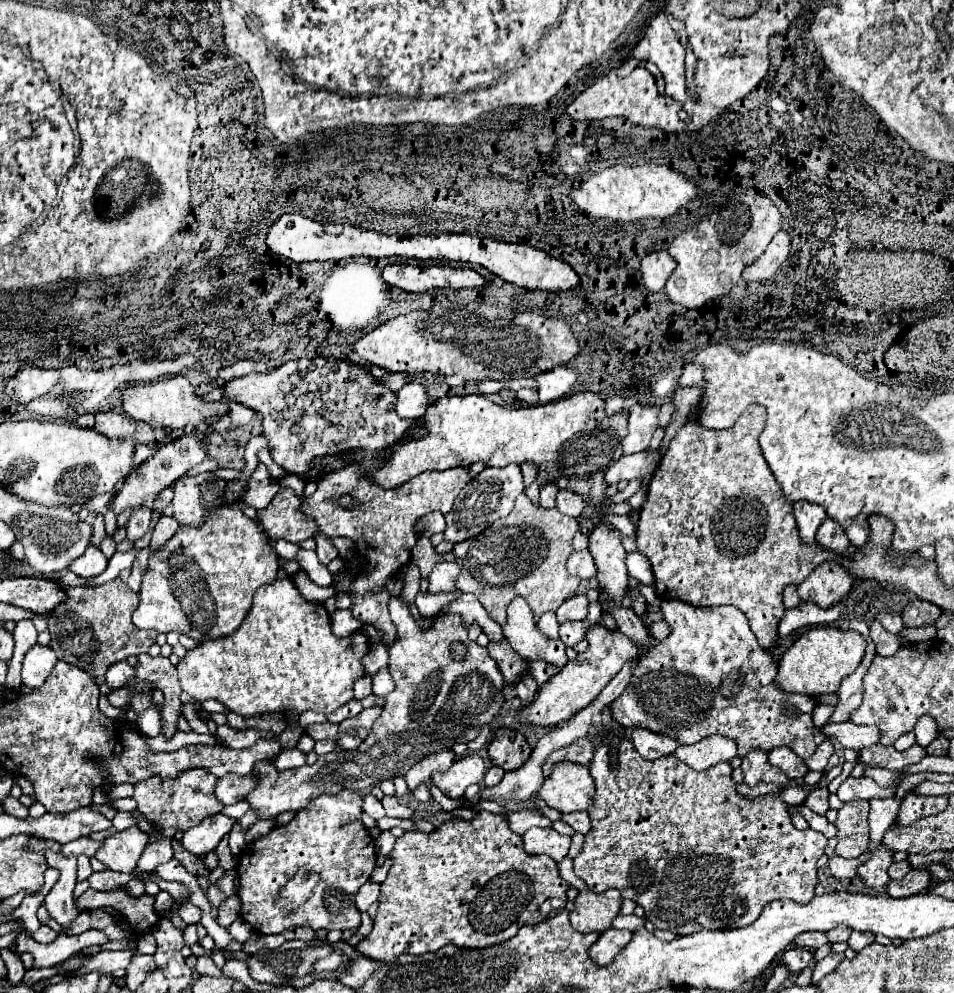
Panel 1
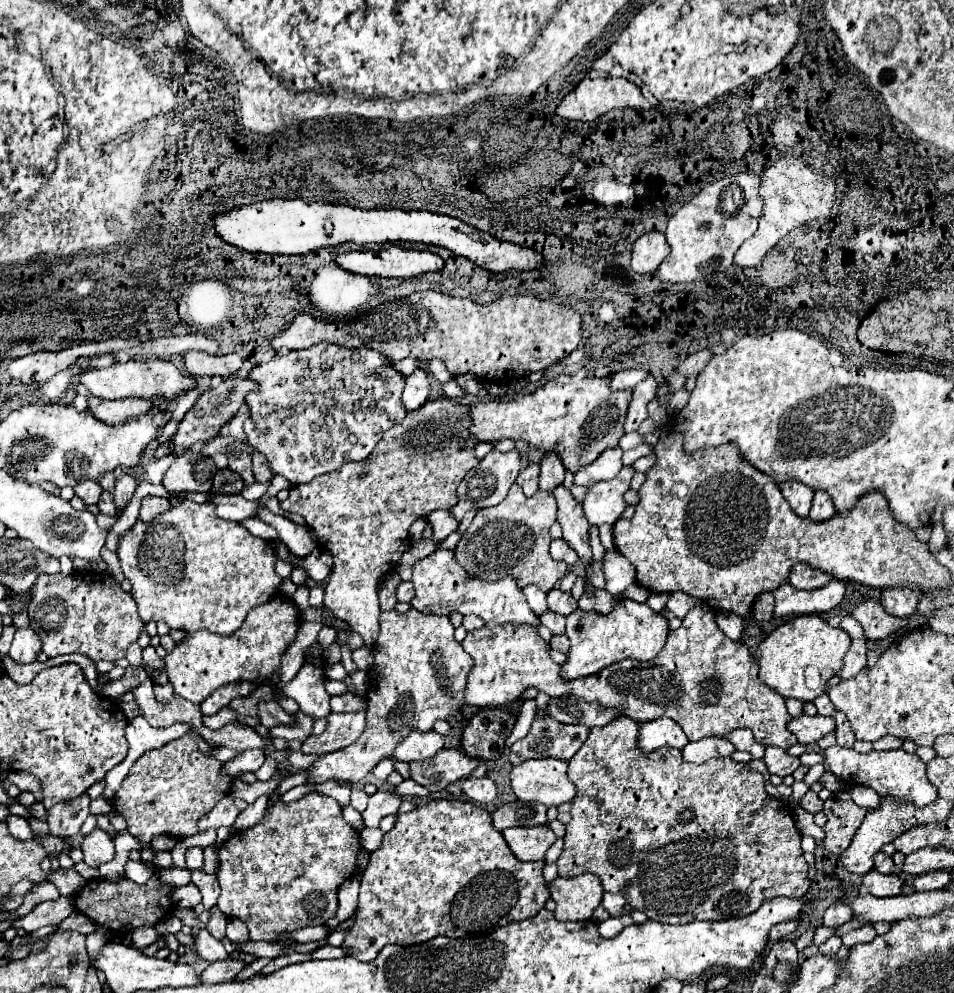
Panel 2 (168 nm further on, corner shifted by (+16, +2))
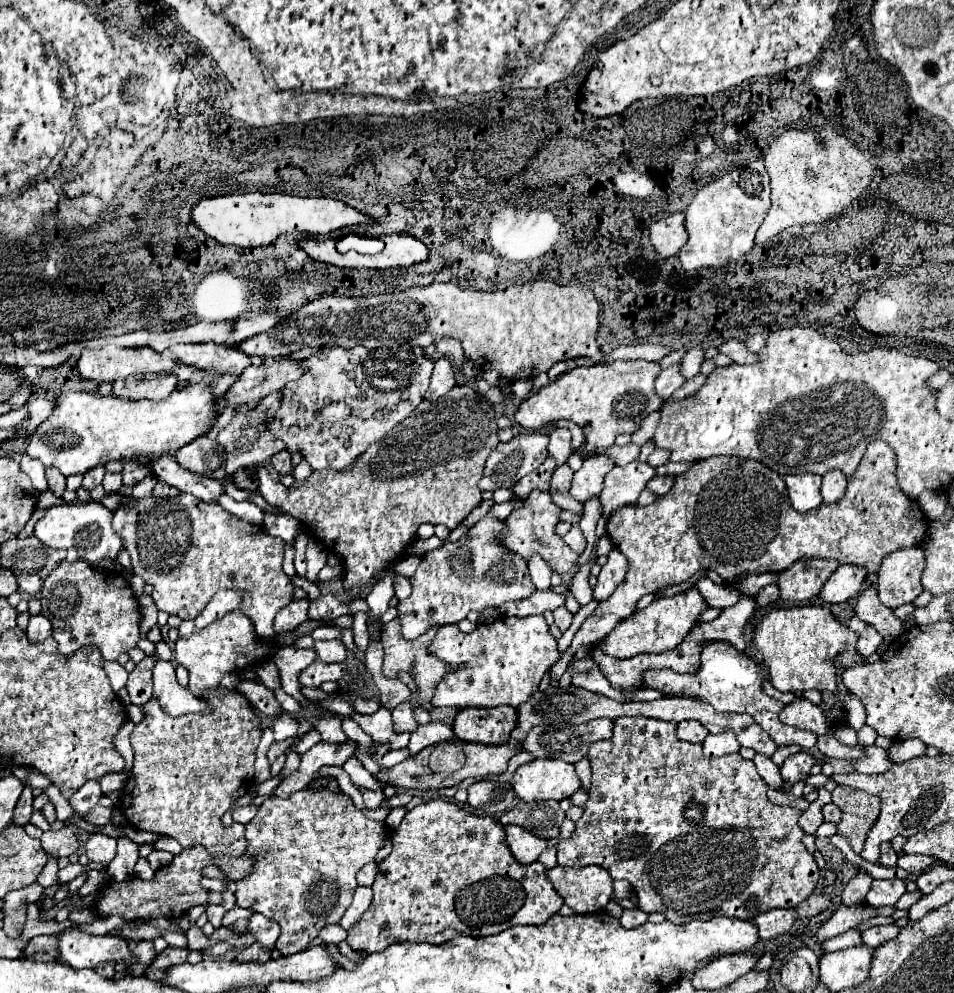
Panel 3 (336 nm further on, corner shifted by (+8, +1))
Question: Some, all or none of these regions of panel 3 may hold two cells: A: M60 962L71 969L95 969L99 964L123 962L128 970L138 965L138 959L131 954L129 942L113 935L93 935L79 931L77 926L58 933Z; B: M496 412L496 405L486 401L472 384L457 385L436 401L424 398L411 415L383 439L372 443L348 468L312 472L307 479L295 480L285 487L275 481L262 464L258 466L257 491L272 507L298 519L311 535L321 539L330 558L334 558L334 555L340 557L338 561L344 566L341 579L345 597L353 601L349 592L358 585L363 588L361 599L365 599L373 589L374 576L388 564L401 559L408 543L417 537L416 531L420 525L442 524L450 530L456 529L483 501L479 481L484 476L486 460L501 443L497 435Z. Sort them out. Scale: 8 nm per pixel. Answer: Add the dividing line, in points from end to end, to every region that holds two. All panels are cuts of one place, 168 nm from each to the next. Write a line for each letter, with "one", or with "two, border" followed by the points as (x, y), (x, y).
A: one
B: one

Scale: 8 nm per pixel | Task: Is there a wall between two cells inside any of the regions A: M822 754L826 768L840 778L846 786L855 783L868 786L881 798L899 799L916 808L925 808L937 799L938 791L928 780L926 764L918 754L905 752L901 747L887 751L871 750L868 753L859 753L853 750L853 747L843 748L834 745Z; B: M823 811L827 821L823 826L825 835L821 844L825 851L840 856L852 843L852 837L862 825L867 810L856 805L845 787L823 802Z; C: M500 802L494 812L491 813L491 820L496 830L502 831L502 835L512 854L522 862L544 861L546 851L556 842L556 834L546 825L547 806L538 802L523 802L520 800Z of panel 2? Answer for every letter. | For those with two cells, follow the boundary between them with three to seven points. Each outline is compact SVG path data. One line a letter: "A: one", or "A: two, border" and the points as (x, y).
A: one
B: one
C: two, border (544, 823), (531, 826), (507, 827), (502, 831)

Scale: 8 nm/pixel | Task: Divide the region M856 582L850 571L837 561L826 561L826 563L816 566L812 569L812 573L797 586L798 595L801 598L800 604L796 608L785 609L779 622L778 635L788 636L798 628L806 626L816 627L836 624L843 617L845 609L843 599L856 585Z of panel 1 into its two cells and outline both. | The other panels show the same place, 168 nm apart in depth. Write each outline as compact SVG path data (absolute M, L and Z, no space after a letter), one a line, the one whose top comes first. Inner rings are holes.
M826 561L812 569L812 573L797 586L797 591L801 601L828 608L843 601L856 582L839 562Z
M800 601L796 608L785 609L779 622L778 635L788 636L798 628L834 625L843 617L843 601L824 608L811 601Z

